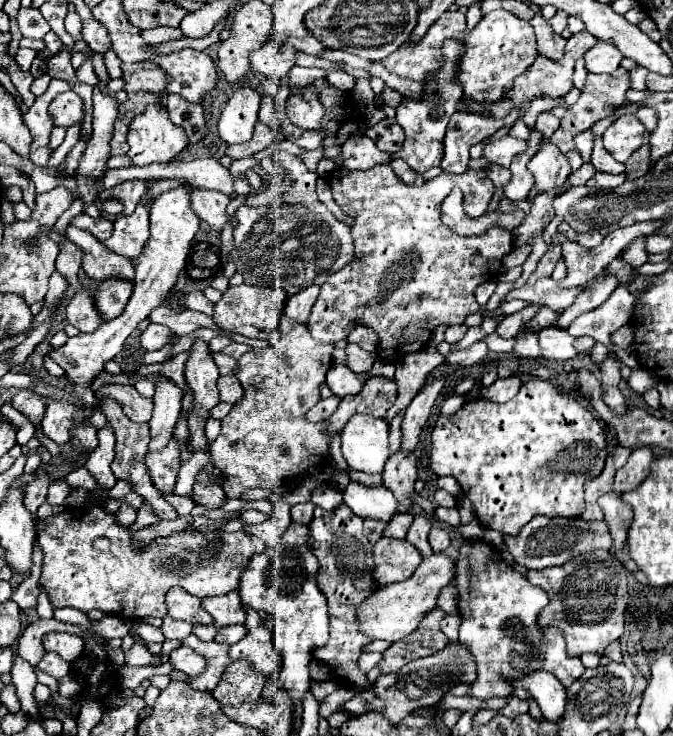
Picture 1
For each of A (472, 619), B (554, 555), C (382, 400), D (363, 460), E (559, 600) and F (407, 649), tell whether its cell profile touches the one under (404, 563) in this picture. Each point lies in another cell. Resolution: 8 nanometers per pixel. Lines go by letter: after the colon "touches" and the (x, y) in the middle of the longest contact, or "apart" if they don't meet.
A: apart
B: apart
C: apart
D: apart
E: apart
F: apart

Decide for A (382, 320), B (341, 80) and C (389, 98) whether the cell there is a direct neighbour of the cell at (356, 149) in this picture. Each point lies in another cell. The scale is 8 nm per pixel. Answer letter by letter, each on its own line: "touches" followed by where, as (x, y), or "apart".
A: touches (365, 170)
B: apart
C: apart

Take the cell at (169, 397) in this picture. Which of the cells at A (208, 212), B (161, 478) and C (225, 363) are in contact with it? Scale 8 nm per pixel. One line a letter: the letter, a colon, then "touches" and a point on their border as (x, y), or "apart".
A: apart
B: touches (162, 448)
C: apart

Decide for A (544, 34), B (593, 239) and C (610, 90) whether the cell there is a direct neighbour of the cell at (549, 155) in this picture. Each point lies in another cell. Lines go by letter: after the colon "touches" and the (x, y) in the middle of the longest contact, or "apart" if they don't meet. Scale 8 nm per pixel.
A: apart
B: apart
C: touches (562, 153)

